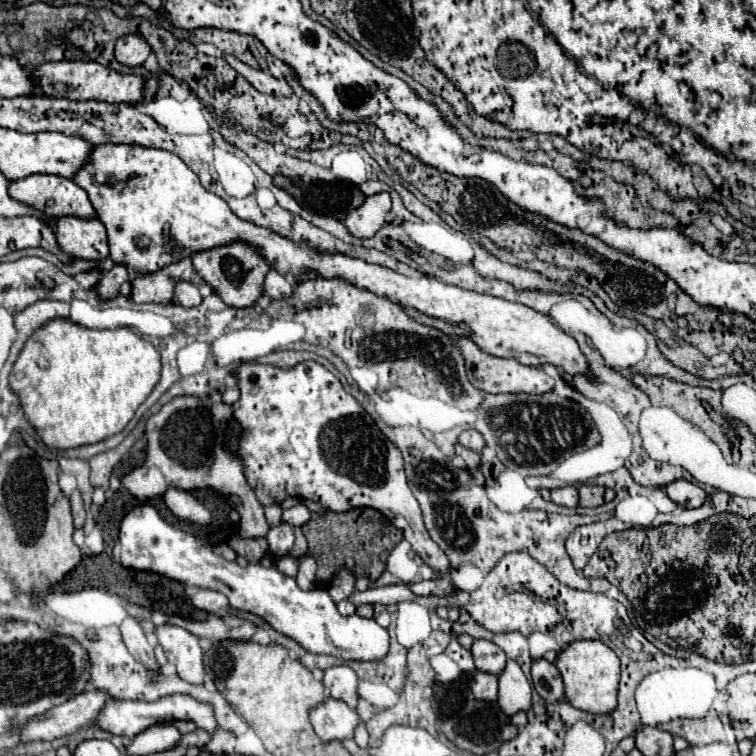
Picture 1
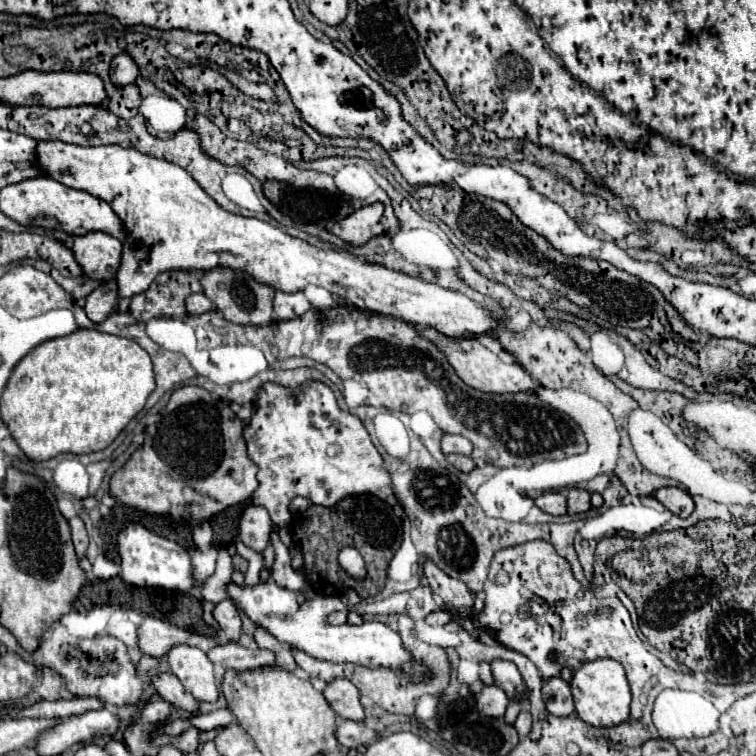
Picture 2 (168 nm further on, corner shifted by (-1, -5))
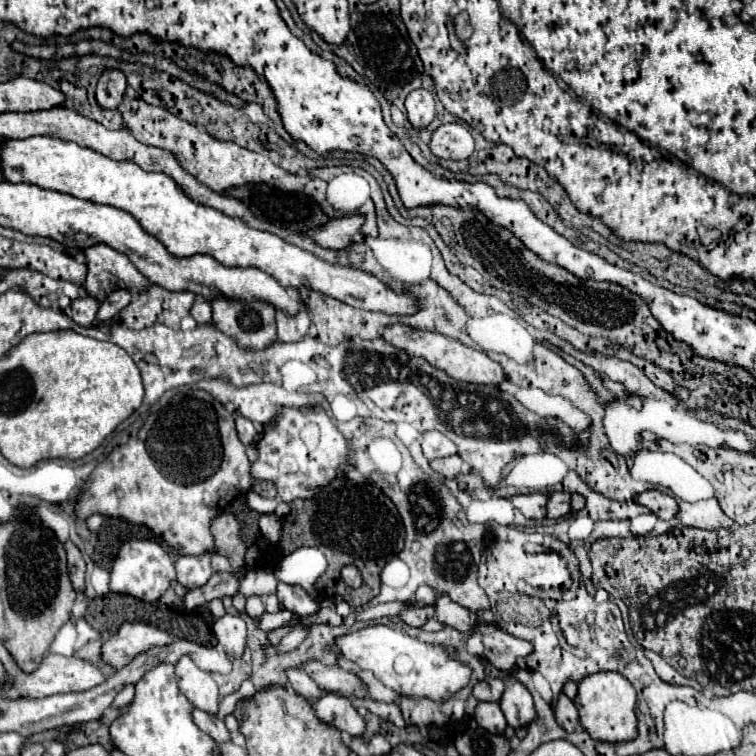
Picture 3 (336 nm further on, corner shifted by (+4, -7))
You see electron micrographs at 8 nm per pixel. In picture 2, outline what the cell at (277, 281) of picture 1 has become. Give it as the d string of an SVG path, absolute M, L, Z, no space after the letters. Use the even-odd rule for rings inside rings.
M276 292L274 296L274 316L276 320L292 320L298 318L300 314L310 310L310 302L304 298L302 292Z

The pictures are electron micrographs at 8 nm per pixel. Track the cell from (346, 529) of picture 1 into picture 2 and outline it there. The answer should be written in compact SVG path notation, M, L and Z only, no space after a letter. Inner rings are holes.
M372 494L348 496L332 508L314 504L302 512L292 524L292 540L302 548L304 574L316 594L328 596L330 592L336 596L338 592L354 588L360 598L370 598L386 584L386 568L402 544L402 518L392 504ZM344 546L354 546L362 554L368 570L366 580L354 580L340 568L338 552Z

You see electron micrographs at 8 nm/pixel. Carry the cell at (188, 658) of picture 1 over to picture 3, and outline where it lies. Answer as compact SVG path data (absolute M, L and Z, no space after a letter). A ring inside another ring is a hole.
M181 656L179 662L175 664L175 676L179 690L187 696L187 700L195 708L207 714L217 714L217 706L219 706L217 684L209 672L197 668L189 656Z

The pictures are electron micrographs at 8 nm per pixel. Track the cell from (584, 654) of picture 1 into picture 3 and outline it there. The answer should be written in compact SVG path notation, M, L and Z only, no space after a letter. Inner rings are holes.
M597 672L597 674L585 676L579 682L579 690L573 702L579 710L581 726L589 732L591 738L603 740L603 742L619 742L619 740L635 738L635 732L637 732L635 688L619 672Z

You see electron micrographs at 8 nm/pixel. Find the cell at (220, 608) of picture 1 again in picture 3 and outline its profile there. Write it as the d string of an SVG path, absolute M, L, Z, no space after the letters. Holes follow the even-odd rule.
M225 614L225 616L217 618L215 624L213 624L213 632L215 632L217 642L225 648L227 654L231 654L231 656L243 654L247 628L245 628L245 622L239 616Z

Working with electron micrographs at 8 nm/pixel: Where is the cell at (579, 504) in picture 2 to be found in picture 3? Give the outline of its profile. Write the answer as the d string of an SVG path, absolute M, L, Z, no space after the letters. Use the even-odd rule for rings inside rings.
M553 492L547 504L547 518L563 518L571 514L571 494L569 492Z

